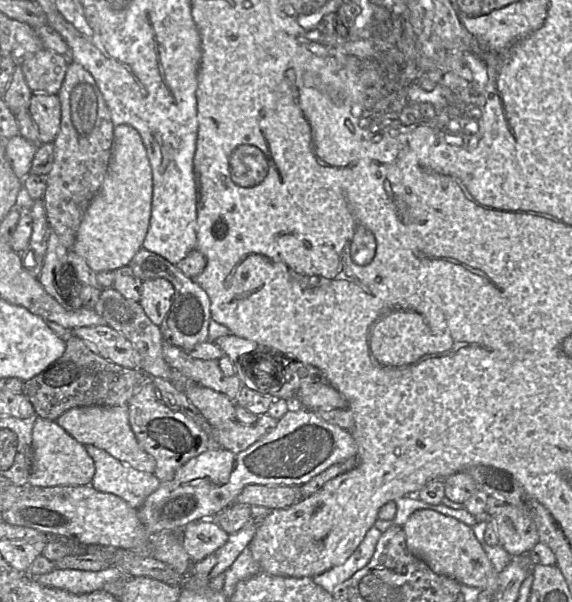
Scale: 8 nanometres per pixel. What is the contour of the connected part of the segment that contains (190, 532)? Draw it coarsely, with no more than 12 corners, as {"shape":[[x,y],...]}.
{"shape":[[212,518],[182,529],[192,563],[212,554],[230,536]]}

